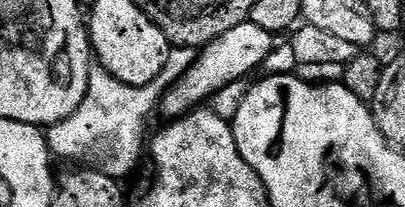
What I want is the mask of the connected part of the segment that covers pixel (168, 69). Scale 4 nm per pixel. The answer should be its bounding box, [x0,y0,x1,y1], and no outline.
[46,47,196,181]

